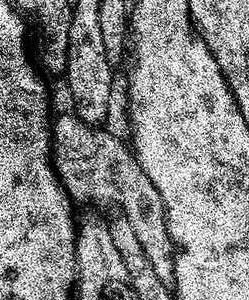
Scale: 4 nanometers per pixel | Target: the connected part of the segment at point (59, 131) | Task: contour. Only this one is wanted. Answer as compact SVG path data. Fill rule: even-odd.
M72 111L59 116L57 114L51 124L54 168L61 180L66 177L83 178L84 187L81 192L92 204L99 205L94 207L99 210L119 209L116 211L126 217L136 231L152 267L156 267L156 275L160 275L162 281L169 282L172 277L172 245L164 207L156 203L152 179L144 174L133 148L106 128L90 125Z

